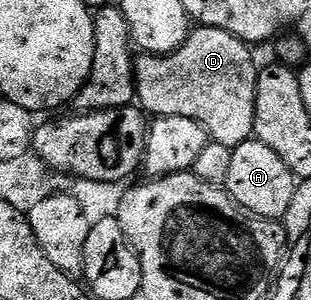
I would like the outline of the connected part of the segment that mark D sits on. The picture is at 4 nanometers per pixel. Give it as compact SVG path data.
M195 27L174 52L166 56L142 54L134 61L136 100L151 117L192 118L206 128L211 141L238 148L254 136L256 86L260 75L251 49L232 34Z

